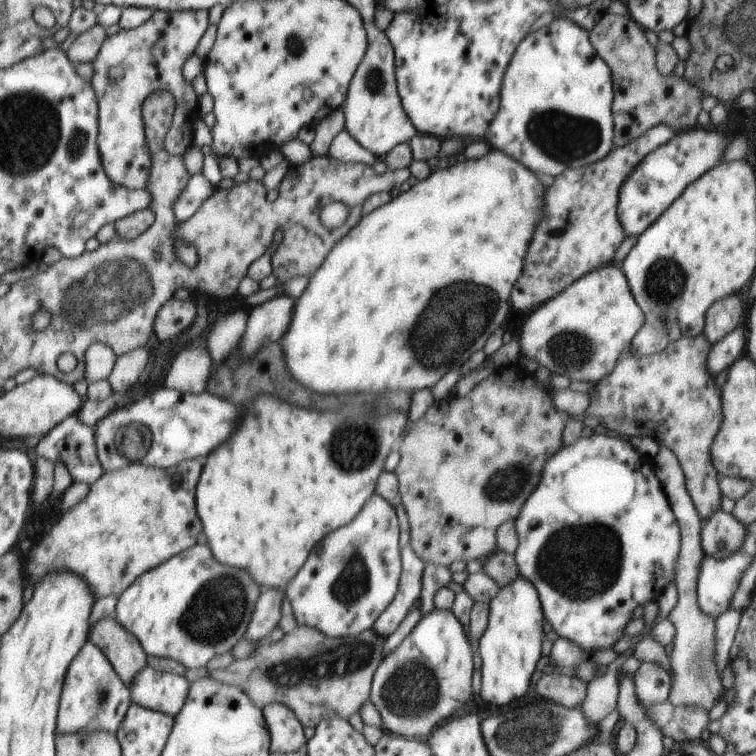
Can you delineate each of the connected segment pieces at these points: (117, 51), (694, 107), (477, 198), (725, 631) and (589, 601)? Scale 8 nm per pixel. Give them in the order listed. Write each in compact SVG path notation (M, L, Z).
M206 10L154 11L154 16L142 26L134 29L121 29L114 36L107 36L92 62L94 74L92 88L99 97L99 145L101 157L107 175L120 186L129 189L144 189L150 172L150 152L144 125L142 124L142 104L152 92L168 90L175 100L174 122L165 138L165 149L172 155L186 155L194 147L194 128L200 122L200 98L194 92L194 83L188 82L184 76L184 68L188 68L188 60L196 56L196 48L209 26L209 12Z
M606 13L589 32L594 51L608 64L612 72L614 147L626 146L657 125L666 124L681 133L697 129L697 117L706 96L696 84L686 82L676 74L662 76L656 66L655 48L648 42L642 29L628 15Z
M492 150L492 152L488 152L488 156L482 156L482 158L478 158L478 160L464 160L464 162L458 162L458 164L454 164L454 162L454 160L450 160L444 165L440 165L438 169L431 171L429 176L424 180L412 180L406 188L402 189L401 194L396 198L392 198L388 204L382 205L381 207L370 211L368 214L363 214L361 219L358 221L358 224L356 224L355 227L352 227L351 230L348 231L348 234L343 236L343 238L335 244L335 247L326 255L326 258L323 260L320 268L317 268L313 272L306 290L304 290L304 292L296 299L291 320L292 324L290 324L290 328L283 336L284 340L282 340L284 356L286 356L286 362L288 362L288 368L290 368L292 376L294 376L302 386L308 386L308 388L312 388L314 392L320 392L320 394L354 394L354 392L374 392L374 395L376 396L380 396L380 394L376 394L376 392L388 392L388 390L392 390L393 392L400 390L400 386L422 386L424 378L426 378L425 386L432 387L444 374L449 372L449 370L452 370L452 368L462 368L470 359L472 354L483 351L488 338L490 338L495 330L505 323L506 316L508 315L508 312L510 312L512 288L514 288L516 280L518 280L518 278L520 278L520 274L522 274L524 256L526 256L526 252L528 251L528 246L530 245L530 240L532 240L532 234L534 234L534 230L536 229L536 224L538 224L538 222L542 220L542 216L544 216L544 186L542 186L542 182L538 182L538 176L536 176L532 170L524 168L520 162L512 160L510 156L506 156L506 158L504 158L504 152L500 152L500 150Z
M729 609L720 615L716 620L716 646L714 646L714 660L716 660L716 668L723 676L723 671L728 667L731 660L731 648L734 645L736 628L739 626L741 613L734 609Z
M596 434L588 436L588 438L578 438L574 444L563 446L552 458L548 458L536 490L530 494L526 504L522 506L519 516L514 520L519 539L515 562L520 575L536 588L545 620L550 622L552 629L561 638L576 642L580 648L590 653L612 648L625 636L624 628L633 618L634 610L638 606L644 607L648 602L655 601L654 598L661 594L666 584L674 582L676 560L678 560L678 550L680 550L680 530L671 510L670 502L663 490L663 485L656 478L652 463L652 459L642 456L633 448L630 440L624 440L616 434Z

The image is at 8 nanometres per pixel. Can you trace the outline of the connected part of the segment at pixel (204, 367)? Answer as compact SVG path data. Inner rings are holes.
M205 332L199 335L196 340L188 342L188 346L174 356L174 360L172 360L170 368L167 369L166 376L164 376L164 387L184 394L197 395L206 391L206 382L209 381L213 363L203 339L204 335Z

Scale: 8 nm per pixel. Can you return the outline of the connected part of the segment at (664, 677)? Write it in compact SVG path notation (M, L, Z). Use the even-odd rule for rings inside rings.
M642 662L633 676L638 702L645 708L668 701L671 677L656 662Z

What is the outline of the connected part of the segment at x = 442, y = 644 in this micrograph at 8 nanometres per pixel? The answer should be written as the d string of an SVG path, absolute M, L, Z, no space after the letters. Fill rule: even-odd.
M435 608L422 616L416 628L404 638L404 642L385 656L372 678L369 702L372 702L383 721L382 729L405 738L430 738L431 732L437 726L444 724L457 715L457 710L467 711L464 706L474 698L472 677L474 674L474 654L463 625L456 619L451 610L438 610Z

